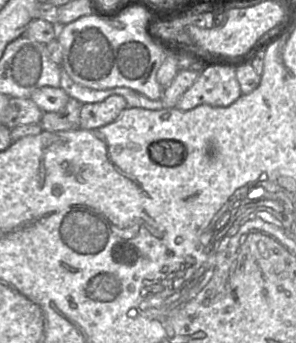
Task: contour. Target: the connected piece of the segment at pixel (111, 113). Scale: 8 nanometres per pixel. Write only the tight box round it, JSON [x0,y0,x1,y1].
[79,95,127,130]

